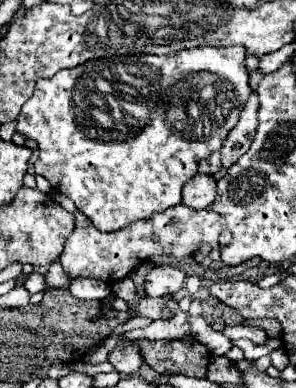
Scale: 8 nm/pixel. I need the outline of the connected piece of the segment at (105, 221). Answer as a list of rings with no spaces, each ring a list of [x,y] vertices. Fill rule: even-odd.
[[[201,46],[201,48],[191,48],[191,50],[165,54],[165,56],[143,54],[143,56],[113,56],[113,58],[101,58],[101,60],[89,60],[85,64],[79,64],[77,68],[59,70],[51,78],[37,80],[31,100],[21,108],[21,114],[17,116],[17,122],[19,122],[17,132],[23,130],[27,138],[39,144],[39,160],[35,162],[35,174],[45,176],[55,190],[69,196],[75,202],[77,210],[81,210],[101,232],[121,230],[131,222],[149,218],[155,212],[163,212],[171,206],[177,206],[181,202],[181,188],[193,178],[193,174],[197,174],[199,160],[209,158],[213,152],[221,150],[225,136],[229,136],[229,132],[237,126],[237,116],[241,114],[241,108],[245,108],[245,100],[249,100],[249,96],[253,94],[249,86],[249,72],[245,66],[245,58],[247,58],[247,52],[241,46],[225,46],[225,48]]]

